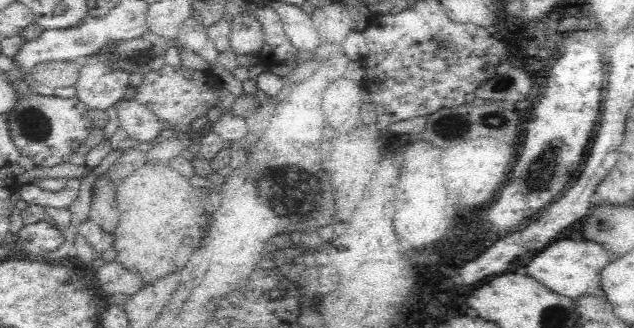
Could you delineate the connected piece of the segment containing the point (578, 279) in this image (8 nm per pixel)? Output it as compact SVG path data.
M561 239L561 241L551 243L541 253L537 253L531 259L531 263L527 265L527 273L559 295L567 295L570 298L581 297L601 291L599 289L599 273L603 271L603 267L609 261L611 261L611 253L595 241Z

